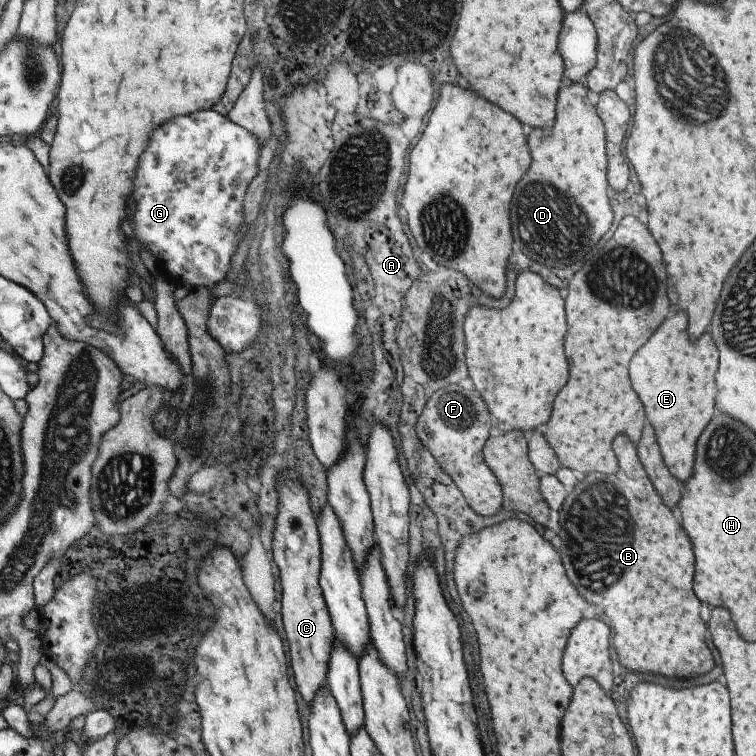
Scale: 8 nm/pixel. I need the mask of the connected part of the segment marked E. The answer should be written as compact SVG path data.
M679 310L671 318L663 320L663 324L653 332L653 336L649 336L649 340L639 348L639 352L631 356L631 362L629 362L629 378L631 378L633 392L639 396L645 408L647 420L655 430L659 452L669 474L681 485L689 480L693 472L697 438L713 416L713 398L715 398L713 372L717 370L717 348L711 336L705 332L695 342L689 342L685 330L687 330L687 316L683 310Z

